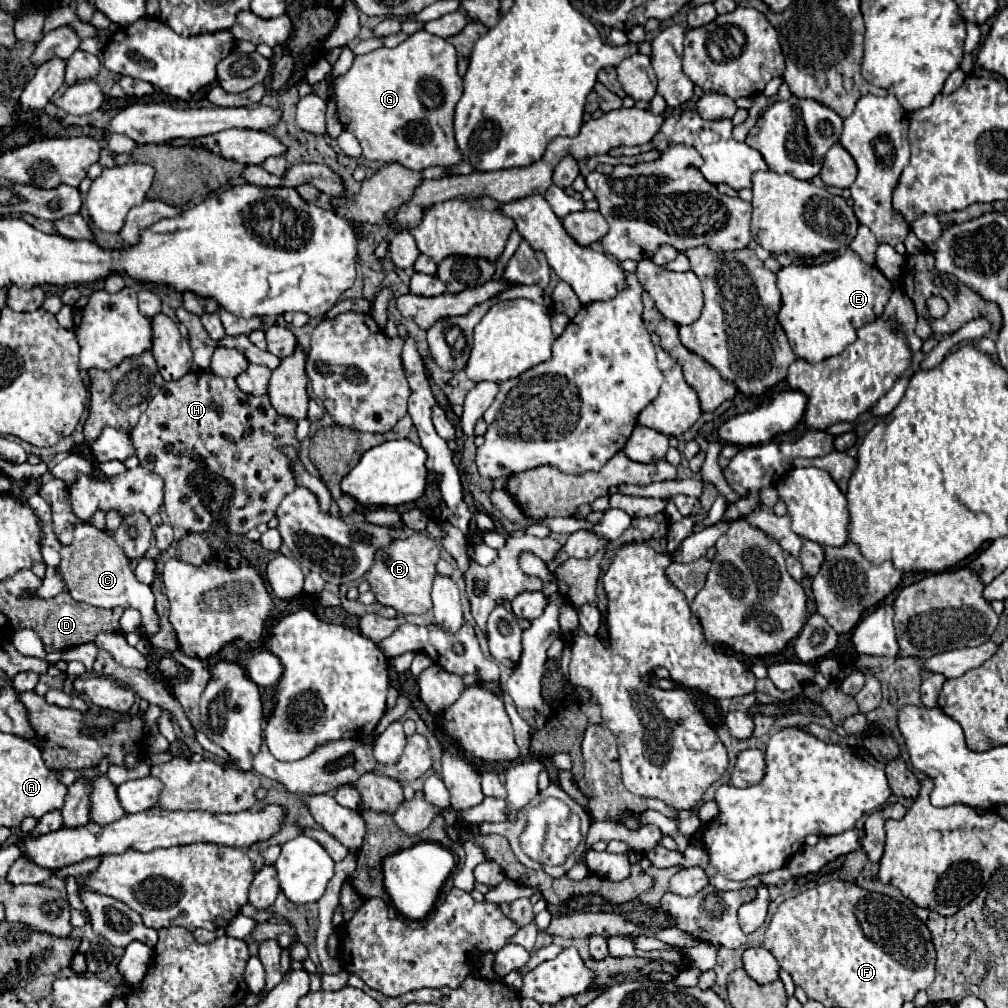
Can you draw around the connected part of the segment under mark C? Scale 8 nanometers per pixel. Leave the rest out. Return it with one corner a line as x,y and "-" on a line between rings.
33,494
31,498
27,498
25,504
31,506
43,522
43,544
59,548
59,554
61,554
59,568
63,572
65,590
77,602
85,602
85,604
91,604
97,608
105,608
105,606
137,608
143,616
141,626
143,626
145,636
151,636
159,630
159,620
155,614
155,596
153,596
151,588
137,580
137,576
131,568
131,560
125,556
125,552
119,548
119,544
109,534
105,534
103,530
99,530
91,524
81,524
75,528
73,542
69,546
61,546
61,544
57,544
57,538
53,534
53,520
51,520
49,504
39,494

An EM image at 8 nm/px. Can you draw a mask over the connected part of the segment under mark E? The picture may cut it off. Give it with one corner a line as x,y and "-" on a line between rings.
853,250
825,264
791,264
777,272
777,288
781,290
781,308
777,322
783,326
797,358
819,362
841,354
857,340
855,328
883,314
891,296
891,282
875,268
865,264

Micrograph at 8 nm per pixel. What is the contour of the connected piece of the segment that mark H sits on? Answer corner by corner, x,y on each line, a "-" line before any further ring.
189,372
175,382
165,382
165,386
149,402
147,410
141,414
139,424
131,430
131,442
135,444
135,456
141,466
151,472
157,472
165,480
165,512
173,526
181,526
189,532
205,532
219,520
211,516
199,490
191,488
191,476
197,470
207,470
215,476
221,476
233,486
233,498
227,504
221,520
235,534
247,534
251,528
257,528
263,522
269,522
275,516
283,496
297,488
297,476
291,468
289,456
283,452
285,446
293,446
301,452
301,444
295,436
295,420
283,416
271,408
269,396
245,394
237,388
233,378
221,378
213,372

